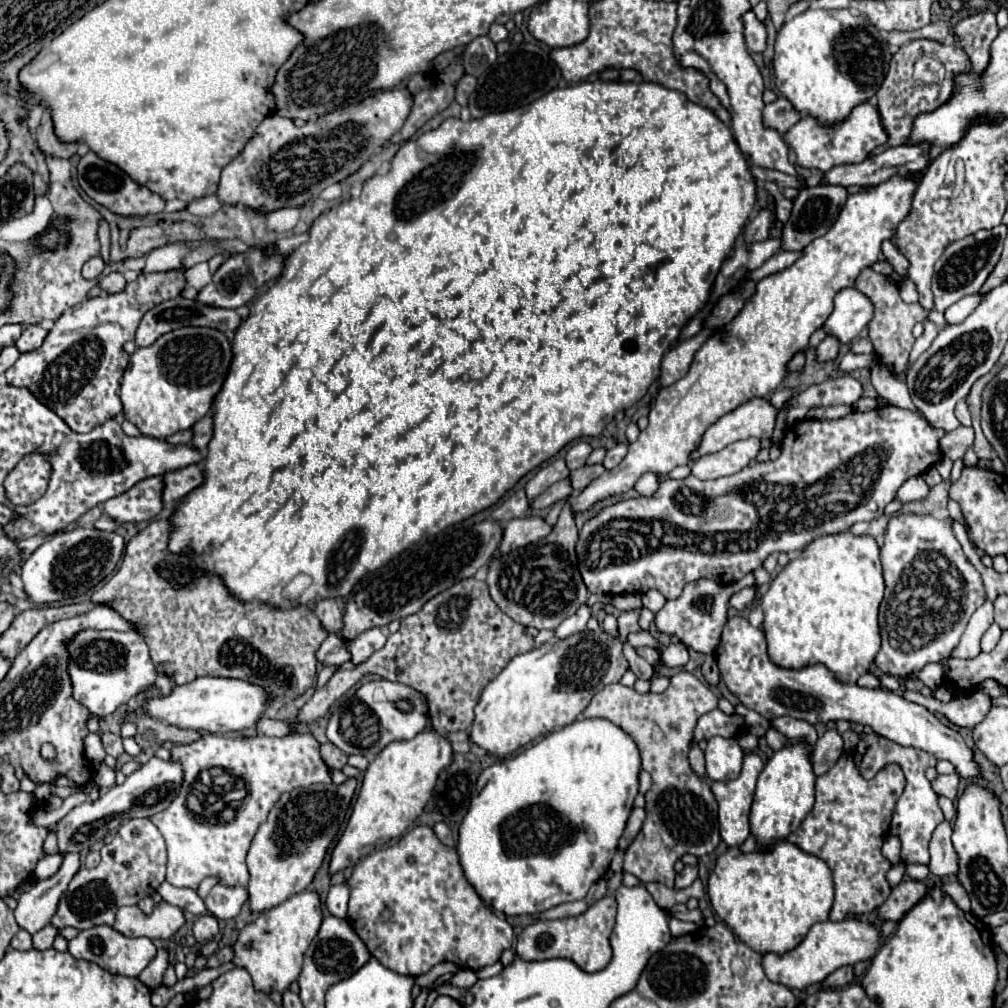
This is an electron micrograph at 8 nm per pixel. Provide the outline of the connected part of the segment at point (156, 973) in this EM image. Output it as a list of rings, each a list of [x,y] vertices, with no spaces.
[[[158,948],[154,960],[142,970],[142,974],[140,974],[138,978],[140,978],[146,986],[156,988],[156,986],[162,984],[162,974],[164,974],[166,966],[168,966],[168,952],[166,952],[164,948]]]

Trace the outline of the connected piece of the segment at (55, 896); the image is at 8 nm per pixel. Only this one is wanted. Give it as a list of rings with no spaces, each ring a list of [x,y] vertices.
[[[68,852],[64,854],[64,862],[54,876],[38,880],[30,890],[20,892],[18,906],[14,910],[18,926],[30,934],[36,934],[46,924],[50,924],[50,918],[56,912],[62,892],[68,888],[70,880],[78,870],[80,870],[80,854]]]

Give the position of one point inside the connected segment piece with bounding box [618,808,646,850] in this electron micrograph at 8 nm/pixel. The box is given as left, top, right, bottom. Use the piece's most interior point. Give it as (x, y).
(634, 823)

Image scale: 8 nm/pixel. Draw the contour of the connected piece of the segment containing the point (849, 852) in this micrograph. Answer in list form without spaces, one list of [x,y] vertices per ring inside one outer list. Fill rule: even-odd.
[[[846,754],[816,780],[816,804],[804,818],[800,828],[786,840],[822,858],[834,874],[836,900],[830,910],[832,922],[842,922],[848,916],[870,914],[890,894],[886,872],[892,864],[882,854],[894,806],[904,790],[904,774],[896,764],[888,764],[872,780],[862,778],[854,760]]]

